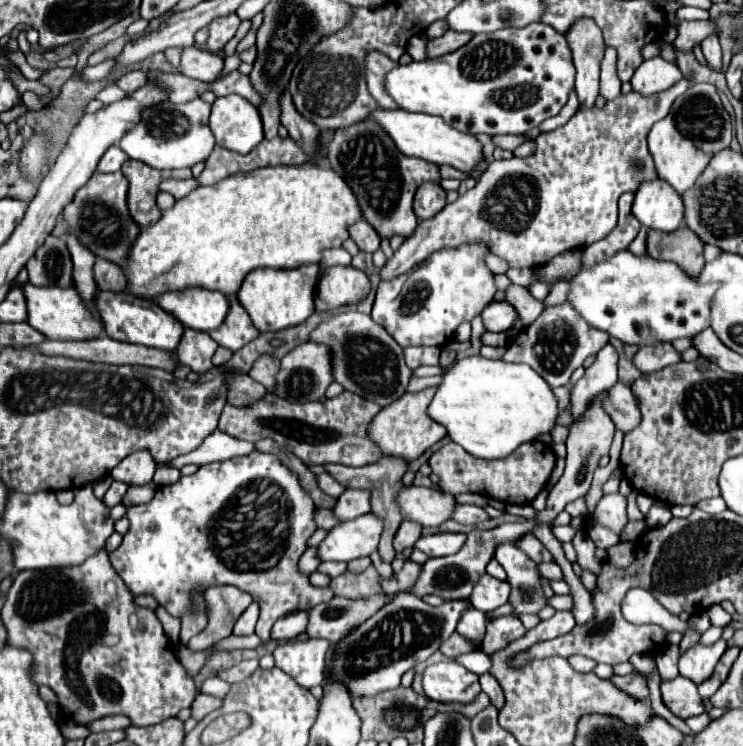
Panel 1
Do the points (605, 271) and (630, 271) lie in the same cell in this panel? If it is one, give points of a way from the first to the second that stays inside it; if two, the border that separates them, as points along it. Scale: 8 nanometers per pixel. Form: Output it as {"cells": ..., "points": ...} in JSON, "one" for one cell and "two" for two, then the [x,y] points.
{"cells":"one","points":[[618,272]]}

